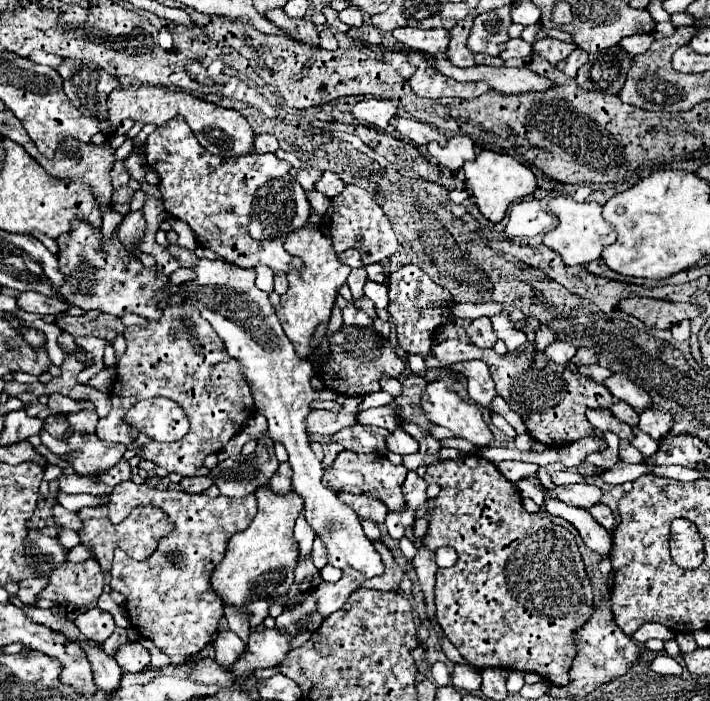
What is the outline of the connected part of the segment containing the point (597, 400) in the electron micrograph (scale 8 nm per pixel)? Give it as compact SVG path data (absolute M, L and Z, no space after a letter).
M448 339L440 345L432 345L430 355L426 357L426 367L448 367L456 361L480 359L490 367L490 375L496 383L496 393L504 397L512 411L516 411L528 435L534 441L540 441L548 447L562 447L572 441L578 441L584 435L592 435L592 425L586 421L586 409L608 409L614 403L612 393L596 383L594 379L574 373L568 365L560 367L544 357L542 351L536 351L532 343L524 343L520 351L508 351L506 355L498 355L494 349L478 349L474 343L464 343L458 339Z

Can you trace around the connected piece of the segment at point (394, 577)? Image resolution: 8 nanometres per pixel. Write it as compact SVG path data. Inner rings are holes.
M374 541L374 547L376 547L376 551L380 553L380 557L382 557L386 569L384 569L384 575L366 581L364 587L366 587L366 589L378 589L378 591L398 591L398 589L400 589L398 585L400 585L400 579L402 579L404 571L398 567L398 563L394 561L390 549L388 549L382 541Z

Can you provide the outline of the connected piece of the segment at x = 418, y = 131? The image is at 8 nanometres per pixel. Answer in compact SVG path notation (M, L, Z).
M394 117L390 121L390 125L398 131L398 135L414 145L428 145L430 141L438 141L440 145L444 145L448 139L438 131L432 129L426 123L420 123L416 119L402 119L402 117Z

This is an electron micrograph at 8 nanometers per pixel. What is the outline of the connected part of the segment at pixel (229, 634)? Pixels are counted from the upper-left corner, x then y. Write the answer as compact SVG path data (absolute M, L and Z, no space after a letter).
M228 629L228 631L218 633L218 637L212 643L212 649L214 649L214 659L228 667L228 665L236 663L236 659L244 653L246 645L234 631Z

